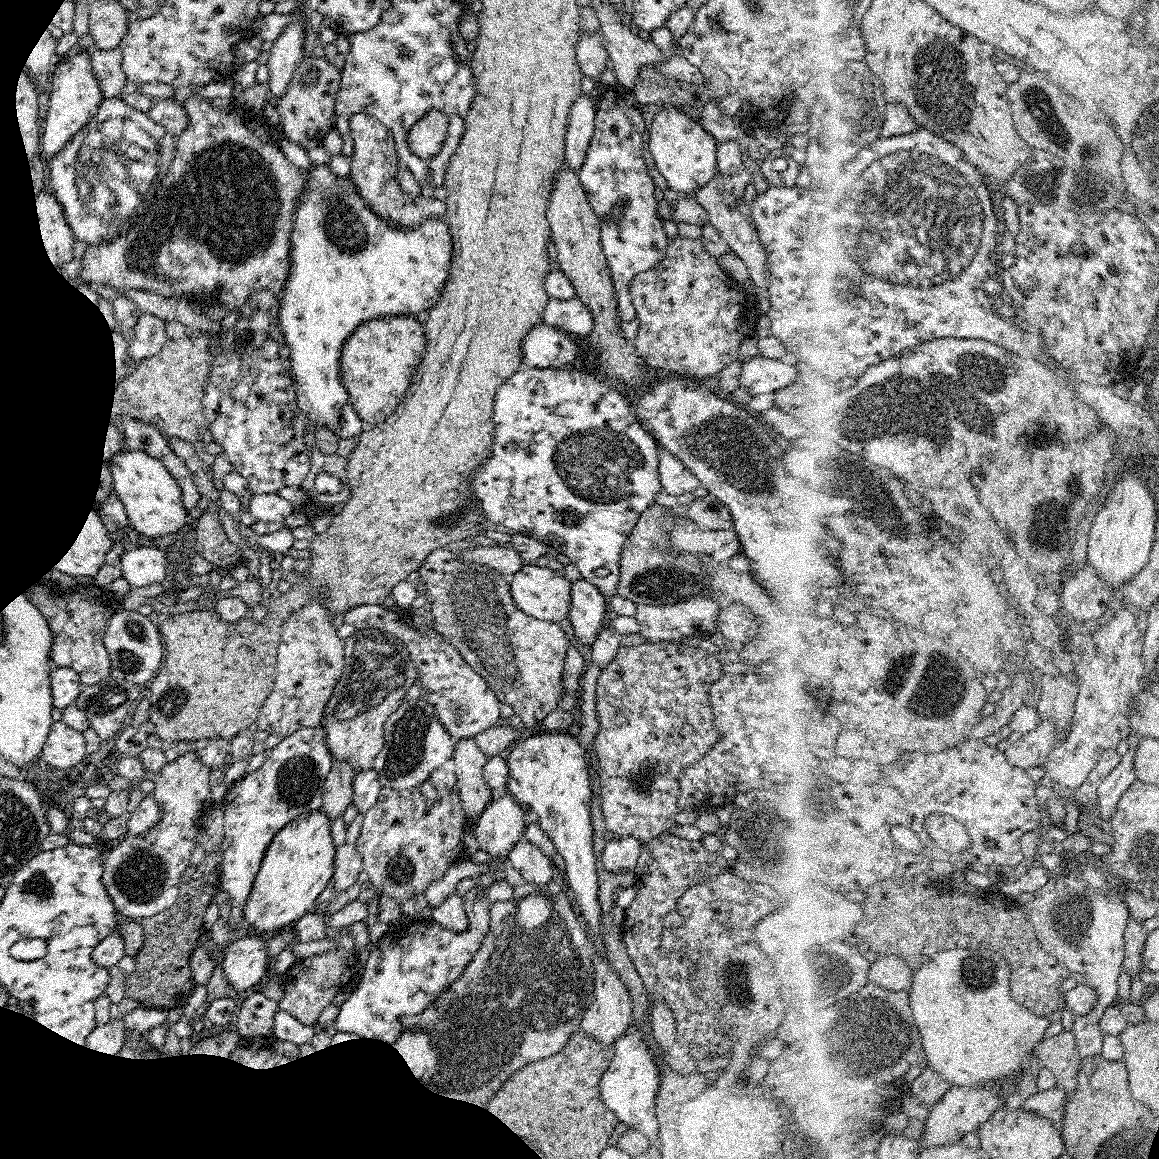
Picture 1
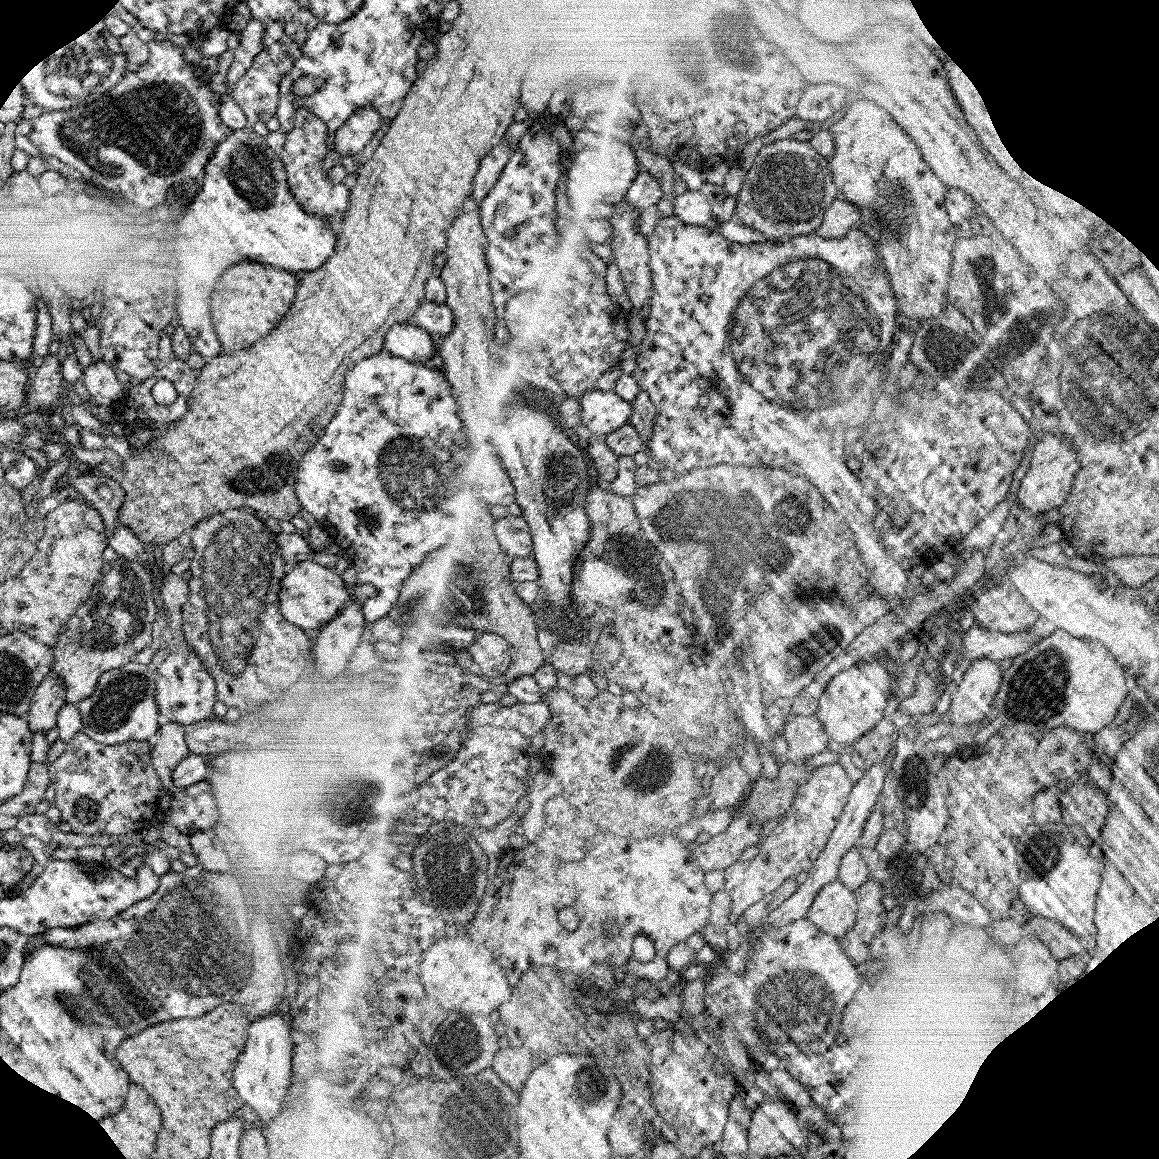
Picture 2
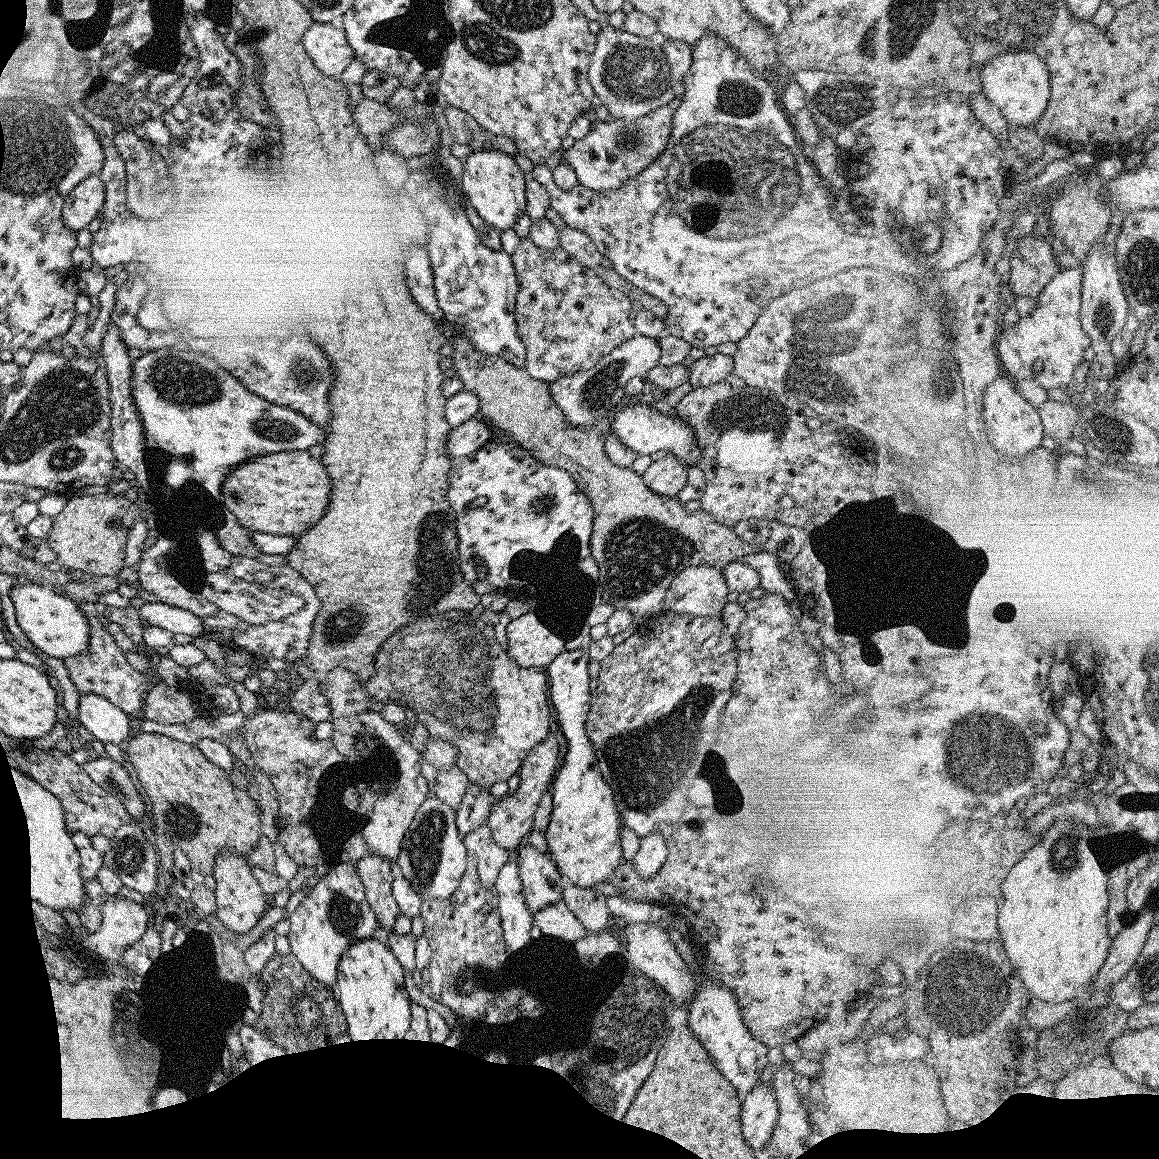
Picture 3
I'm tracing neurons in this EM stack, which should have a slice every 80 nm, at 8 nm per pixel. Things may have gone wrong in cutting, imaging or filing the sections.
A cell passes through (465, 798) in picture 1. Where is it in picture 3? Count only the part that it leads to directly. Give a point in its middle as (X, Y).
(479, 847)

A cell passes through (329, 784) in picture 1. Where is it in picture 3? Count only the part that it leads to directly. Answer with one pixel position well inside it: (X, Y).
(375, 878)

